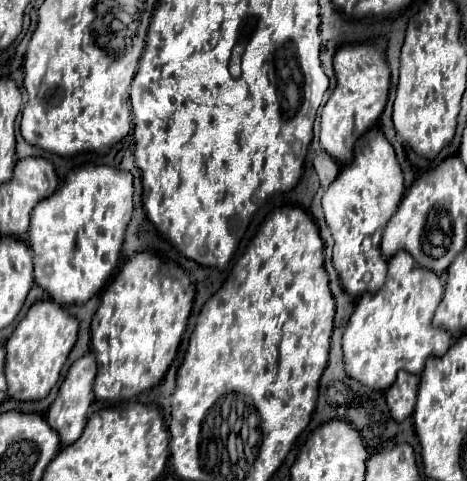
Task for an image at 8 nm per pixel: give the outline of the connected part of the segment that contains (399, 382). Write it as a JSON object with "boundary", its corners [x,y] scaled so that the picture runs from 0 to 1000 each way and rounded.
{"boundary":[[[859,773],[859,778],[850,778],[850,790],[842,794],[842,802],[833,802],[824,811],[824,827],[833,840],[837,865],[850,877],[867,873],[884,857],[889,827],[893,827],[893,794],[897,794],[893,778]]]}

